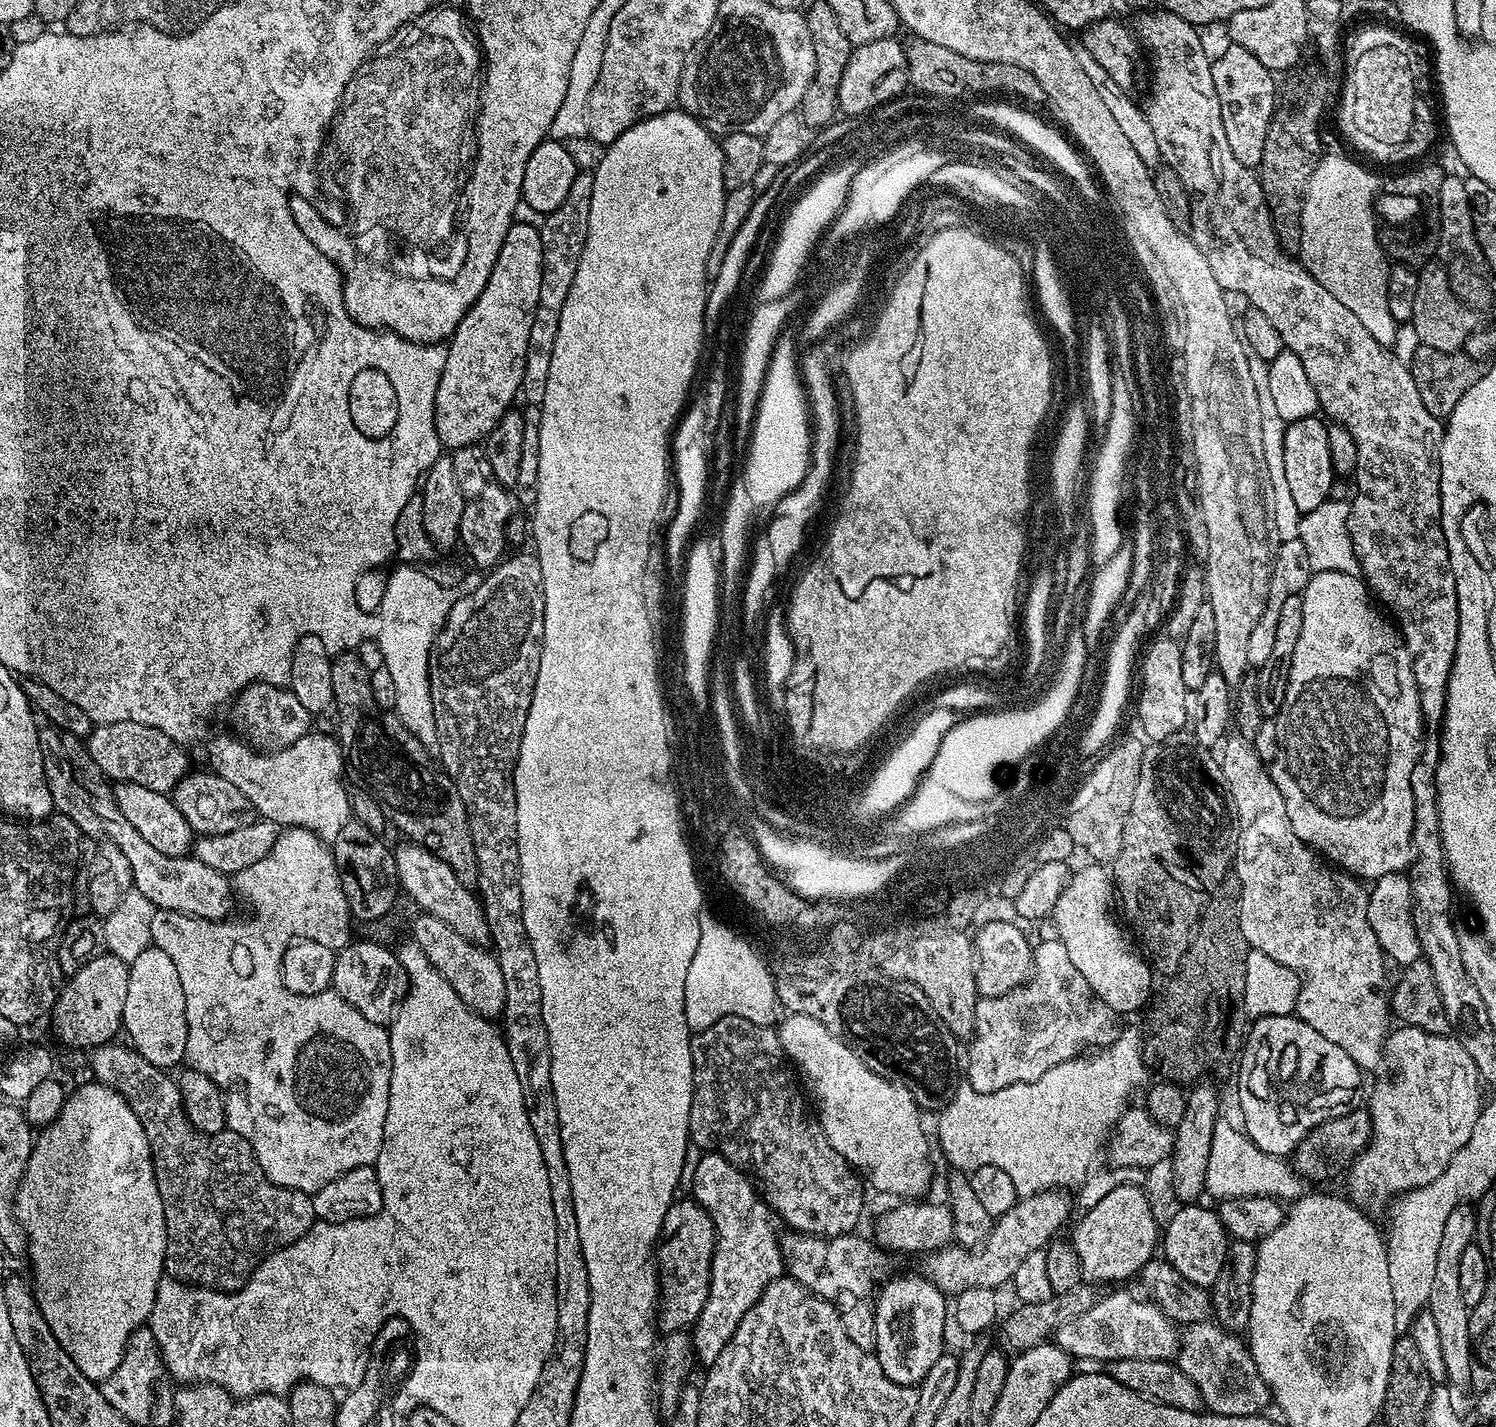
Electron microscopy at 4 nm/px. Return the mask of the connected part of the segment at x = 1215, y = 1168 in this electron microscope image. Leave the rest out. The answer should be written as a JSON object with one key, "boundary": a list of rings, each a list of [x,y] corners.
{"boundary":[[[1217,1123],[1210,1146],[1210,1166],[1206,1166],[1206,1192],[1210,1197],[1271,1196],[1292,1202],[1301,1195],[1301,1177],[1281,1157],[1267,1156],[1239,1127]]]}

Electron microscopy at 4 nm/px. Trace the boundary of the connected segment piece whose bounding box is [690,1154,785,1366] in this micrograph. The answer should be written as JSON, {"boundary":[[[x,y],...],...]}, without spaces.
{"boundary":[[[704,1154],[701,1157],[692,1172],[691,1195],[706,1209],[714,1222],[716,1252],[712,1255],[710,1290],[706,1304],[702,1306],[702,1312],[698,1314],[696,1323],[691,1325],[690,1335],[695,1359],[699,1363],[701,1360],[704,1366],[711,1366],[718,1358],[718,1354],[722,1354],[722,1350],[732,1340],[734,1330],[738,1330],[742,1317],[755,1306],[764,1287],[772,1280],[777,1280],[785,1271],[785,1266],[780,1253],[780,1236],[778,1231],[776,1232],[775,1222],[772,1221],[773,1209],[758,1191],[753,1177],[739,1163],[733,1162],[727,1156]]]}

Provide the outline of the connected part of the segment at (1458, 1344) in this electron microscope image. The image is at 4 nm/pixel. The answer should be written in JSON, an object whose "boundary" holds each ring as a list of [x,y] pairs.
{"boundary":[[[1462,1202],[1450,1210],[1446,1226],[1442,1226],[1442,1242],[1438,1242],[1438,1262],[1434,1262],[1434,1286],[1430,1286],[1430,1298],[1426,1309],[1434,1314],[1438,1338],[1442,1345],[1442,1362],[1446,1362],[1446,1374],[1457,1389],[1464,1388],[1472,1380],[1472,1360],[1474,1364],[1474,1337],[1470,1334],[1470,1309],[1462,1302],[1462,1289],[1458,1286],[1458,1270],[1462,1253],[1476,1237],[1476,1212],[1473,1205]]]}

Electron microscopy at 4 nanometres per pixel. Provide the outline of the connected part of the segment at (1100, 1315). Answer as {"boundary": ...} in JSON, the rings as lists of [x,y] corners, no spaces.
{"boundary":[[[1112,1292],[1109,1296],[1104,1297],[1101,1295],[1084,1314],[1078,1314],[1073,1320],[1061,1323],[1054,1332],[1055,1338],[1055,1347],[1067,1352],[1077,1361],[1104,1360],[1103,1362],[1111,1362],[1122,1358],[1175,1361],[1181,1345],[1177,1327],[1173,1321],[1168,1319],[1166,1313],[1143,1295],[1135,1296],[1132,1292]]]}

